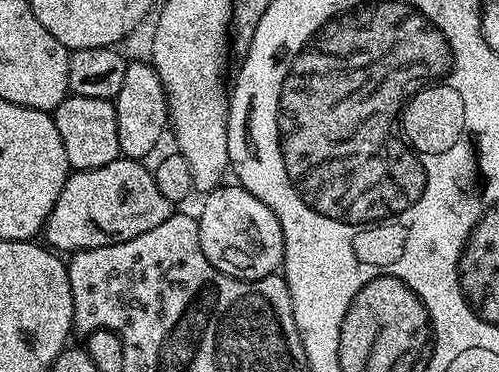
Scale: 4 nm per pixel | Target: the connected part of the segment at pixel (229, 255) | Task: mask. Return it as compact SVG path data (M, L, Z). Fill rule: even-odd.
M222 184L210 190L202 199L201 212L197 214L199 224L200 247L207 260L225 275L248 281L262 279L263 276L276 273L284 263L285 245L283 244L282 225L278 217L261 200L256 199L239 184Z

